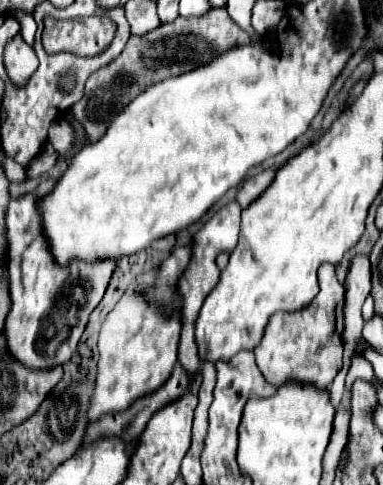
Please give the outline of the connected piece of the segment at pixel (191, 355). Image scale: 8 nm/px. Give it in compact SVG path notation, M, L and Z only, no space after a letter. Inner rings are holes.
M233 200L227 206L223 206L219 212L215 212L215 216L191 238L191 248L193 248L191 250L191 260L189 260L189 266L185 268L185 272L181 274L179 284L177 284L179 294L183 298L183 330L181 330L181 344L179 344L179 362L185 366L185 370L191 376L201 368L201 358L197 354L193 326L195 326L195 320L199 316L199 310L201 310L201 304L203 304L205 296L219 282L221 270L215 264L215 256L221 254L221 252L231 252L237 246L239 222L241 222L241 206Z

